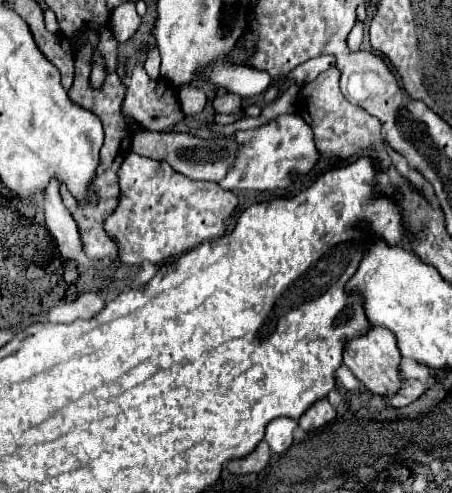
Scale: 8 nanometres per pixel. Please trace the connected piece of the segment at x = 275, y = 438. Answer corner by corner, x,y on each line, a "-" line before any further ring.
275,418
265,428
265,442
271,452
281,454
293,444
293,430
297,428
297,420
293,418

